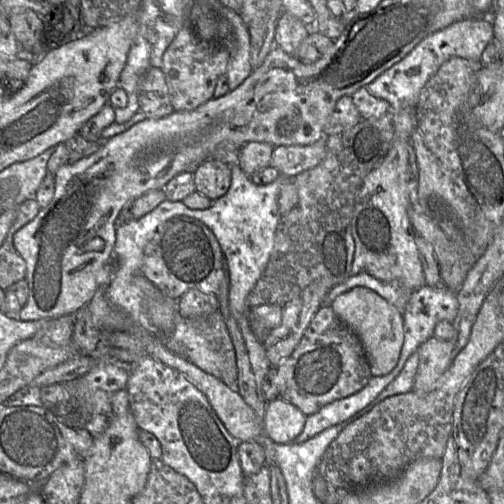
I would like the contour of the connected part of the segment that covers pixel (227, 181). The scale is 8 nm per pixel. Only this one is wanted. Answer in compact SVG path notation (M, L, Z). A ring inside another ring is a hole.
M208 159L194 170L193 177L196 191L214 202L224 196L231 185L231 166Z

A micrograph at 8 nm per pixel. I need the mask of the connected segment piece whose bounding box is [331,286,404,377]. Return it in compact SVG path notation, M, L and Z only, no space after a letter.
M356 286L336 297L331 308L361 340L372 377L390 373L398 362L404 341L403 313L376 292L363 286Z

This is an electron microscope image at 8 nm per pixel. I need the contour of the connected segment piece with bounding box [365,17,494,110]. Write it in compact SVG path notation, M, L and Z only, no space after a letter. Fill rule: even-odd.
M478 17L457 21L425 37L402 60L365 87L373 96L387 101L391 110L416 107L421 90L444 62L452 57L480 60L483 50L493 37L491 18Z

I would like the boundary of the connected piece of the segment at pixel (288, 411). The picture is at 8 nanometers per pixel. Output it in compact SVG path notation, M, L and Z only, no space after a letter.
M280 397L266 405L263 432L277 444L293 443L302 432L306 416Z

